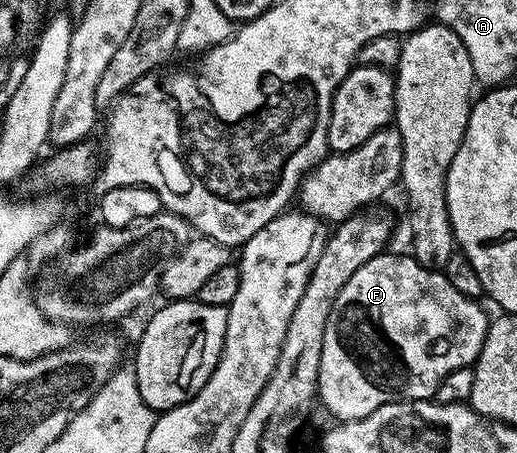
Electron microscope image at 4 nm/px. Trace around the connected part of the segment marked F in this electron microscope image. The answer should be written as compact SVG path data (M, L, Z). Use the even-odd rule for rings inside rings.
M406 253L405 255L390 254L377 255L372 257L372 261L360 265L360 269L356 269L356 273L352 273L352 277L348 277L344 289L340 289L340 293L334 299L334 304L330 306L328 325L324 329L324 349L320 349L317 398L335 415L335 420L338 421L363 419L368 417L368 413L380 409L380 405L408 403L415 399L431 398L434 390L440 385L440 381L444 381L444 377L448 377L448 373L461 367L469 367L476 362L480 349L484 345L486 331L490 328L490 319L488 314L486 315L485 309L481 307L481 302L478 299L464 297L464 293L460 293L460 289L453 287L452 281L448 281L448 277L441 270L433 271L425 268Z

